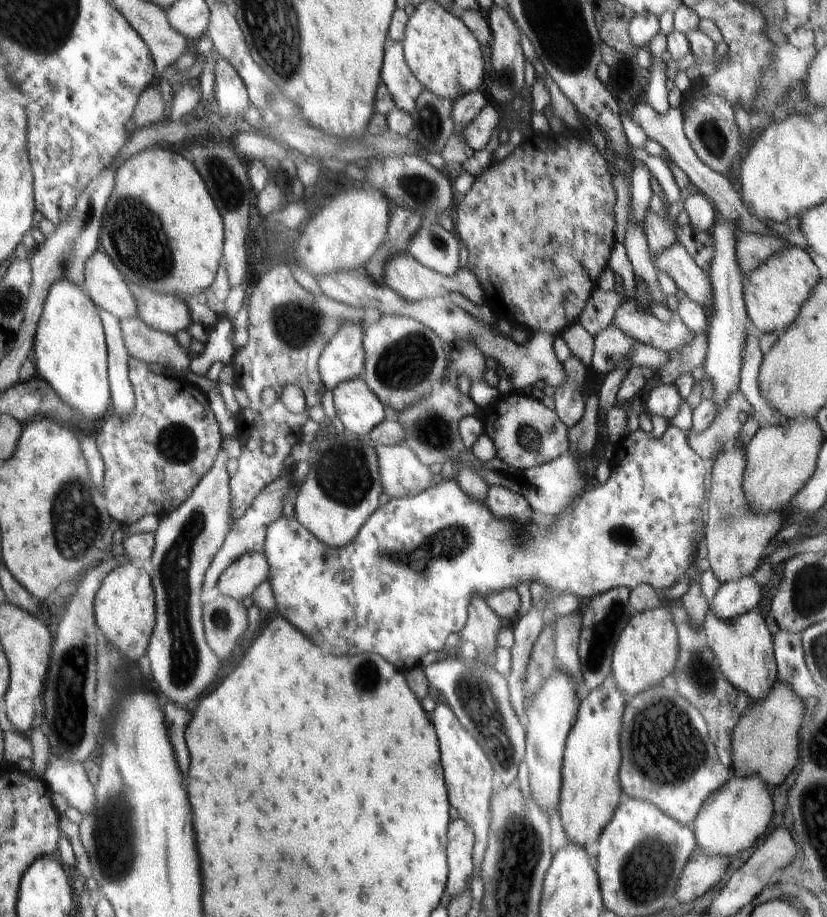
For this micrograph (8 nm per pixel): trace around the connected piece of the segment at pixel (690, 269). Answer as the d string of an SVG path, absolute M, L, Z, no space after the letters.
M675 242L655 258L655 266L675 280L677 287L686 292L696 304L709 311L712 285L707 272L687 253L684 245Z

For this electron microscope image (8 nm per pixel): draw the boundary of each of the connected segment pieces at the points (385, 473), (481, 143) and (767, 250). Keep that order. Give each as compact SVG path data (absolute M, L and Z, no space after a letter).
M404 442L397 445L375 444L379 479L384 494L391 499L413 497L431 486L432 474Z
M489 102L470 122L463 126L461 136L472 150L484 150L492 138L492 132L500 122L496 108Z
M737 228L733 230L733 238L735 239L735 259L743 276L758 268L774 253L791 246L782 237L750 234L750 232L744 232Z

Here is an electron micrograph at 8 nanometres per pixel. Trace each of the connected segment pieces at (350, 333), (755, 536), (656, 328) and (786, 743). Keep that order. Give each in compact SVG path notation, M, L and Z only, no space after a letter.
M344 321L319 356L318 372L323 387L333 391L340 383L362 376L364 370L363 328Z
M734 442L725 444L713 459L708 461L710 475L708 476L708 489L706 490L705 505L705 532L703 534L703 556L708 557L711 571L722 583L739 581L742 577L753 576L755 570L760 568L763 556L770 548L771 541L777 536L778 529L782 523L781 513L771 511L770 513L753 513L751 505L747 503L743 491L743 474L746 468L745 450L739 450Z
M628 299L618 307L612 325L636 340L668 354L675 349L683 349L694 334L678 316L665 324L636 299Z
M777 680L772 692L763 701L748 706L745 714L736 723L731 740L731 777L743 779L752 775L759 776L771 791L778 784L782 784L798 762L798 734L800 728L805 726L804 713L803 700L797 697L787 684Z

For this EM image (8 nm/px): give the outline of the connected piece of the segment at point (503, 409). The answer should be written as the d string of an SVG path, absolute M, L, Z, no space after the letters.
M512 391L501 395L479 414L484 432L493 440L498 457L513 469L529 469L552 462L569 450L569 432L556 411L530 394Z

